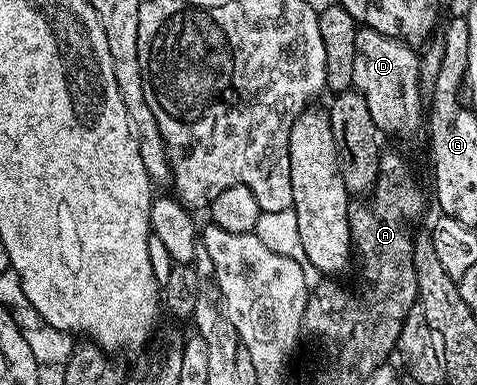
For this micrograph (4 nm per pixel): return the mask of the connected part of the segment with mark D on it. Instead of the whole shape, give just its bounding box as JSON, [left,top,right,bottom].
[353,35,425,139]

